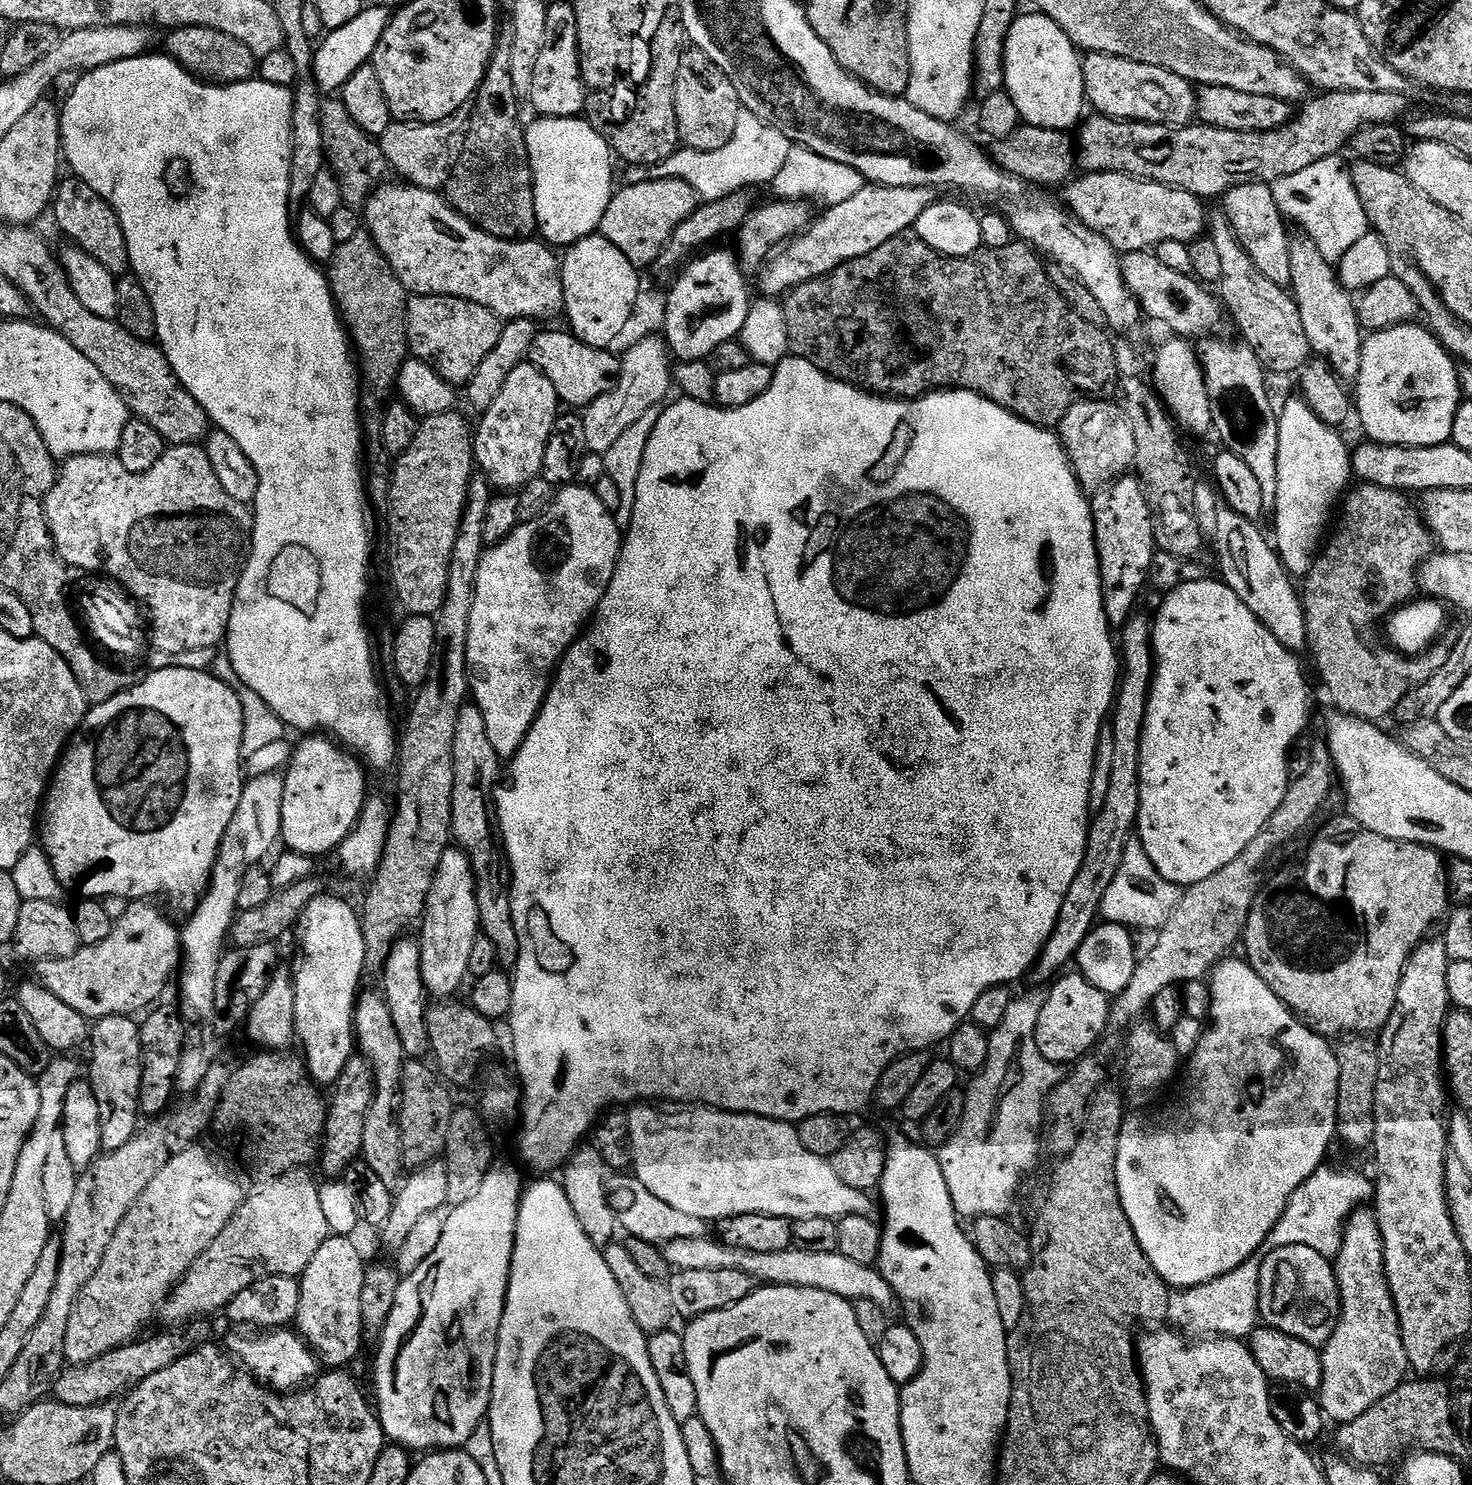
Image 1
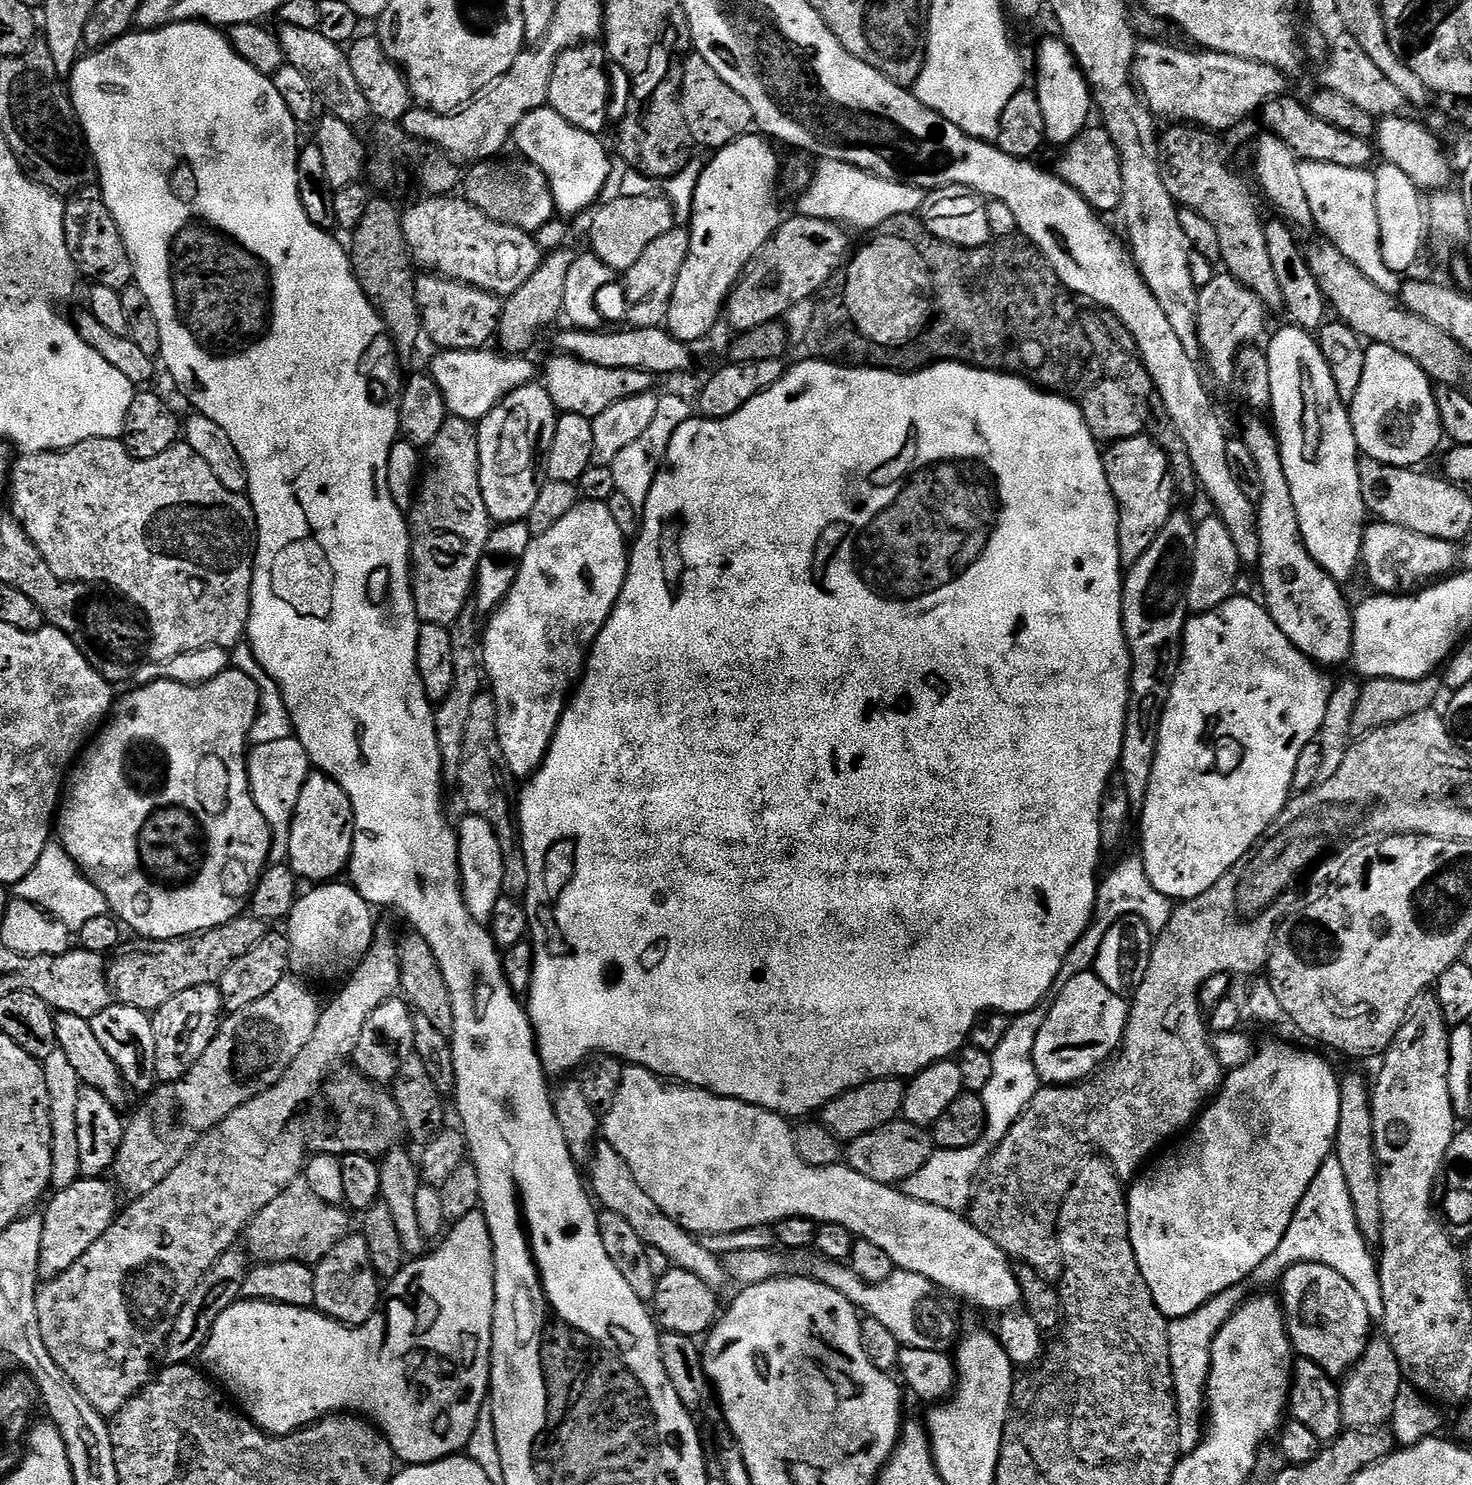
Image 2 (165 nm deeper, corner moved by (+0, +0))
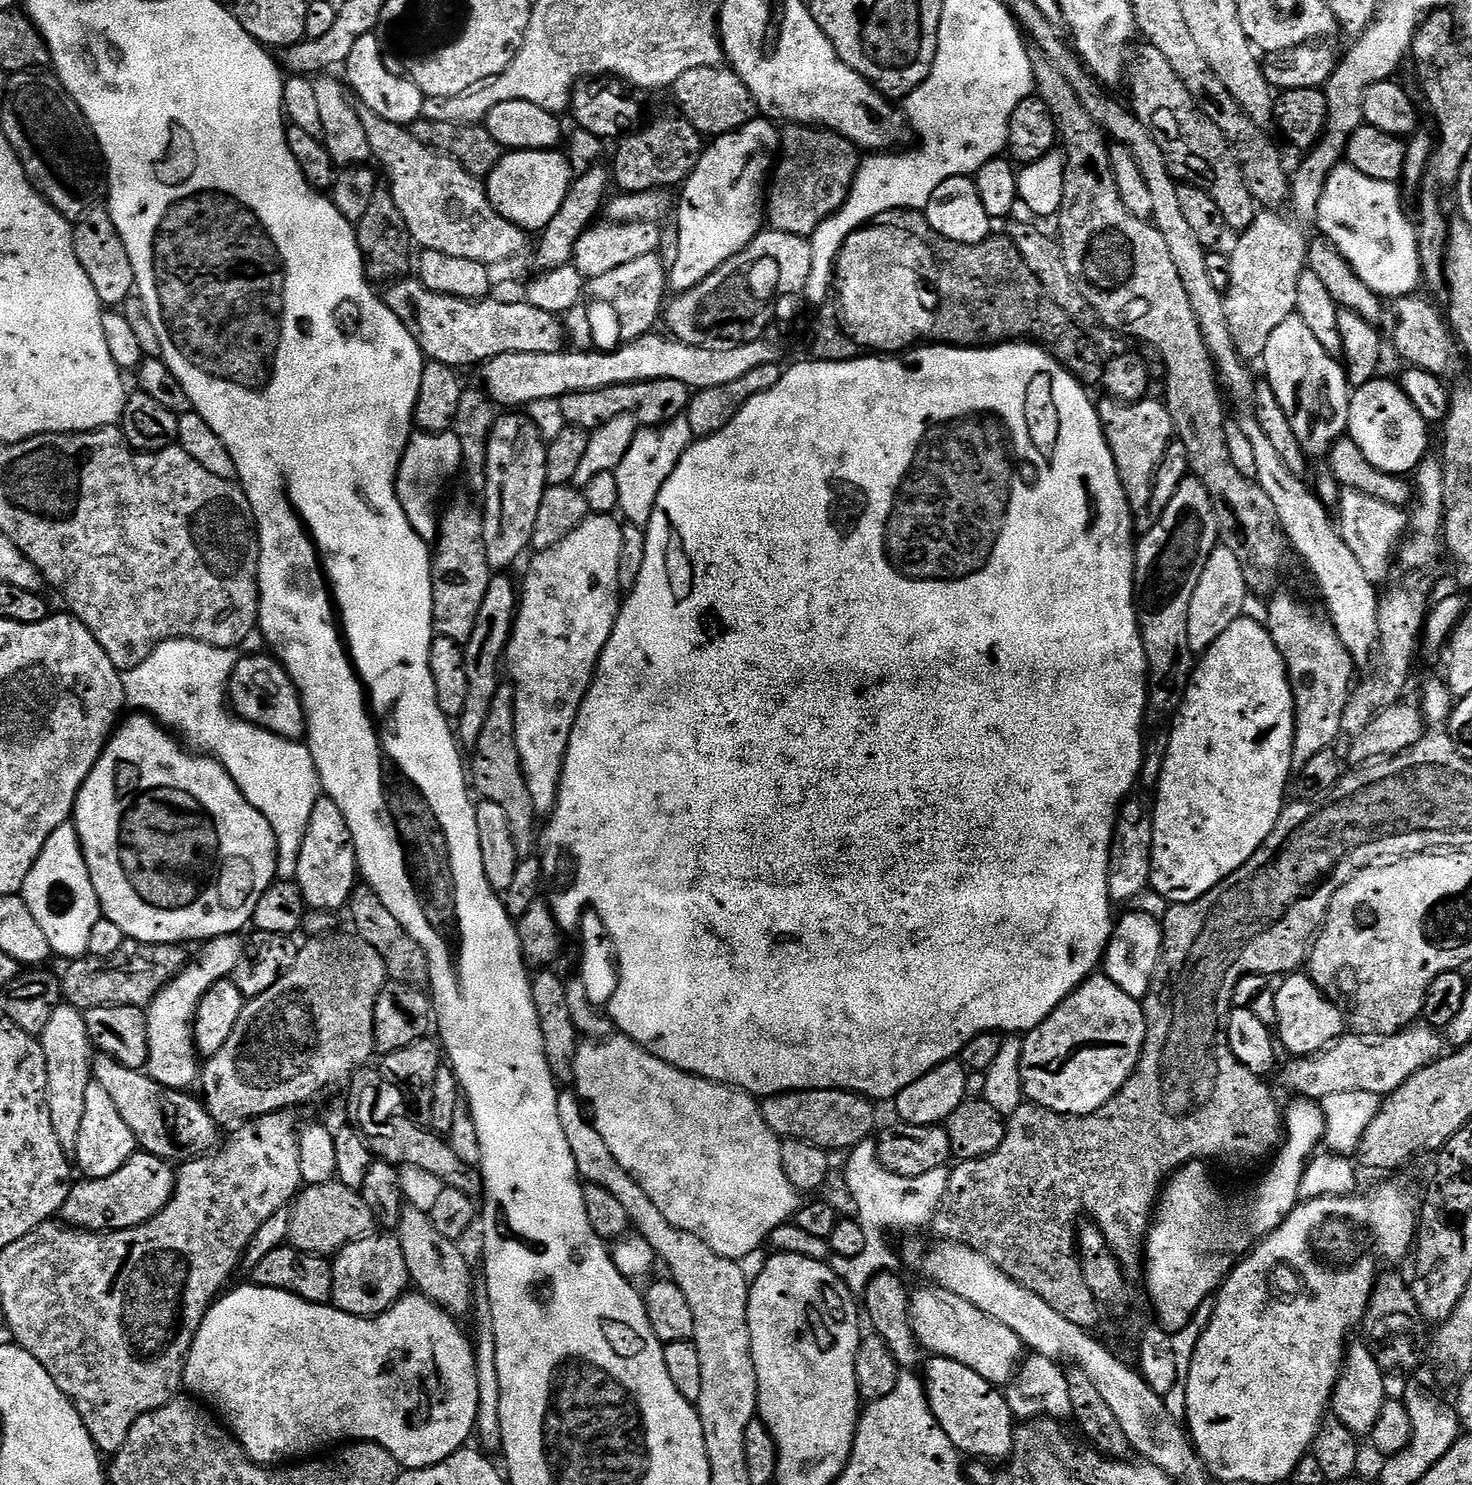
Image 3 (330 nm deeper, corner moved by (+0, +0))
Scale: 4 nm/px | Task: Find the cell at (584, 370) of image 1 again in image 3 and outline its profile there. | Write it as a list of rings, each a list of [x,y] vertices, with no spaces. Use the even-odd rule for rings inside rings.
[[[647,380],[641,384],[619,384],[602,390],[575,392],[561,396],[562,417],[568,426],[595,430],[601,428],[610,418],[634,416],[640,426],[659,426],[677,420],[688,411],[690,390],[682,382],[673,380]]]

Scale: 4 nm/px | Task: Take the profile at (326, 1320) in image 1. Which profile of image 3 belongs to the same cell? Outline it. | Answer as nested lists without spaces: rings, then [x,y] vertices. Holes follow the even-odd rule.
[[[373,1234],[350,1242],[336,1253],[331,1266],[331,1303],[351,1316],[381,1316],[410,1288],[402,1246],[392,1234]]]

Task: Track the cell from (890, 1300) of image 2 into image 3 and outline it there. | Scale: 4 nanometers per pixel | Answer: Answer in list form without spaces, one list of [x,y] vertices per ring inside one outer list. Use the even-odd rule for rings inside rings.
[[[927,1287],[917,1292],[915,1289],[908,1305],[916,1343],[932,1356],[954,1358],[954,1362],[970,1366],[970,1370],[982,1374],[982,1378],[991,1384],[1007,1385],[1022,1363],[1022,1345],[1018,1334],[1014,1334],[1010,1326],[1002,1326],[1002,1322],[990,1318],[990,1314],[978,1310],[978,1306],[966,1302],[966,1298],[958,1298],[958,1294],[945,1288]]]

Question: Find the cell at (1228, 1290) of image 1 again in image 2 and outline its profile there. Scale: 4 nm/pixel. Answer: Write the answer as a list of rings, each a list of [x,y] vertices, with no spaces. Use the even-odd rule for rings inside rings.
[[[1335,1154],[1329,1156],[1318,1170],[1314,1182],[1306,1190],[1278,1250],[1252,1271],[1246,1283],[1227,1288],[1222,1294],[1207,1300],[1202,1307],[1189,1316],[1175,1317],[1168,1326],[1170,1366],[1172,1367],[1172,1391],[1176,1397],[1176,1413],[1180,1419],[1178,1448],[1181,1453],[1192,1452],[1202,1439],[1202,1421],[1206,1416],[1206,1389],[1208,1369],[1212,1367],[1212,1347],[1226,1322],[1249,1299],[1248,1287],[1264,1290],[1267,1284],[1275,1285],[1285,1270],[1296,1264],[1315,1262],[1325,1264],[1341,1274],[1366,1302],[1366,1310],[1374,1322],[1383,1321],[1386,1306],[1383,1305],[1379,1265],[1371,1254],[1356,1216],[1358,1206],[1353,1202],[1349,1183],[1342,1168],[1342,1162]]]

